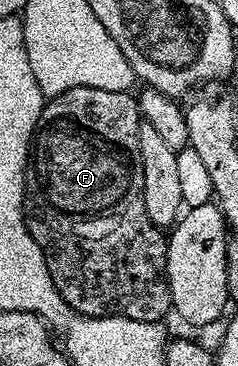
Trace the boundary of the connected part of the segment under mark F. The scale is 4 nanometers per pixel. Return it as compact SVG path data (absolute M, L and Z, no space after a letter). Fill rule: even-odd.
M86 86L71 88L70 90L63 91L62 94L50 97L48 101L46 101L45 107L41 109L41 118L37 121L37 132L33 136L31 157L28 166L25 167L25 226L31 232L35 244L39 244L39 248L47 260L47 268L51 272L51 280L55 284L59 296L63 296L65 303L67 303L77 314L82 314L88 318L130 318L131 320L139 320L140 322L160 323L162 321L161 317L167 312L170 313L173 305L171 292L169 291L169 278L165 275L167 272L167 248L169 247L167 234L162 227L156 226L147 216L147 208L145 207L145 201L143 200L143 164L141 163L141 157L139 156L139 136L137 135L142 121L143 119L139 109L138 99L134 97L130 91L120 90L119 92L107 92L103 88L87 88Z

